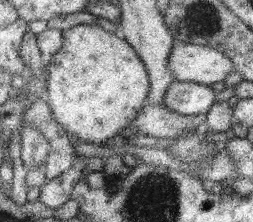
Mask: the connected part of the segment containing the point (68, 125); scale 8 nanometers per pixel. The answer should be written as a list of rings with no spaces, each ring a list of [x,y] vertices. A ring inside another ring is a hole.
[[[81,24],[63,31],[63,47],[47,62],[46,103],[54,119],[83,142],[103,145],[105,138],[119,136],[132,126],[145,106],[149,92],[146,66],[138,53],[121,37],[98,24]]]

